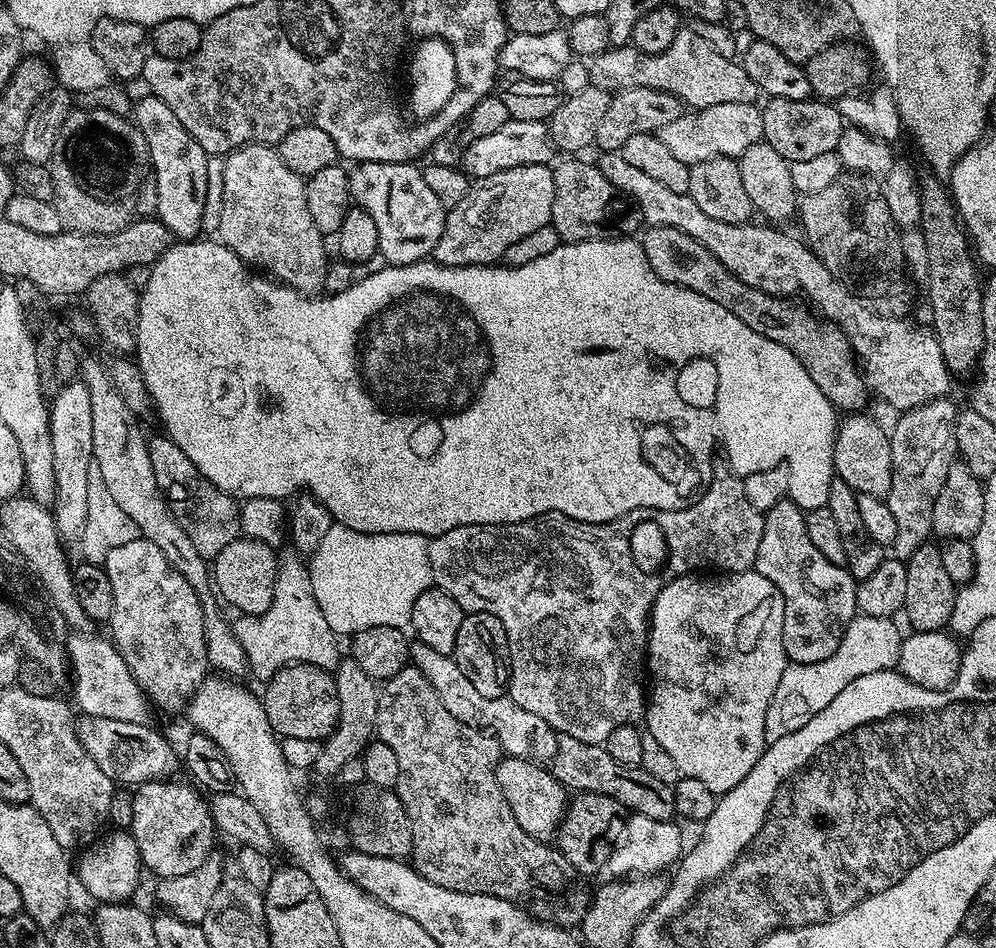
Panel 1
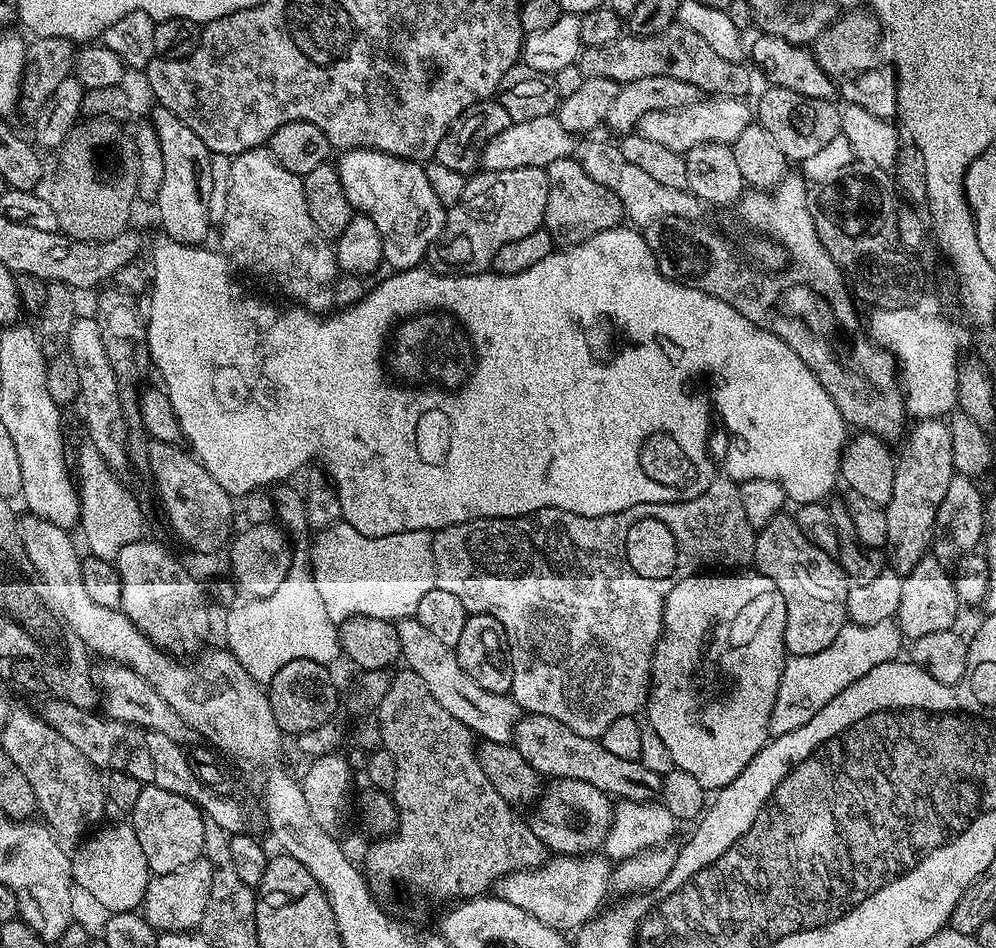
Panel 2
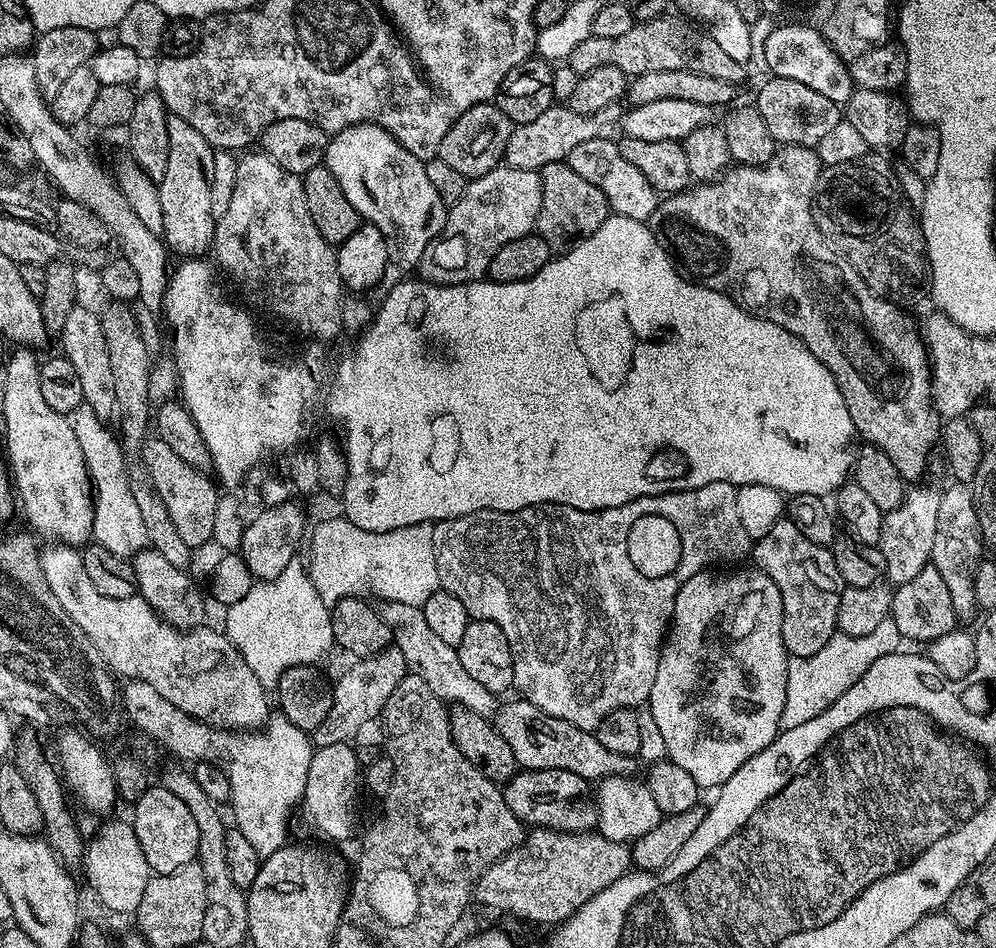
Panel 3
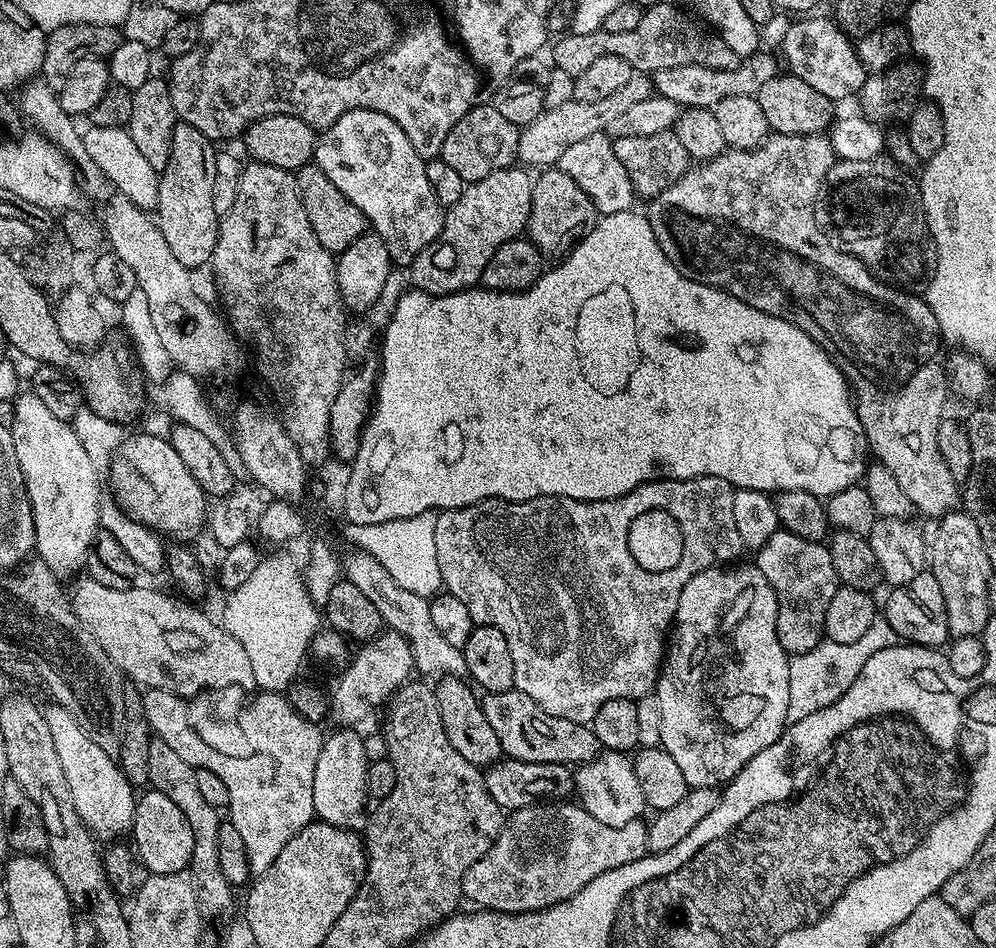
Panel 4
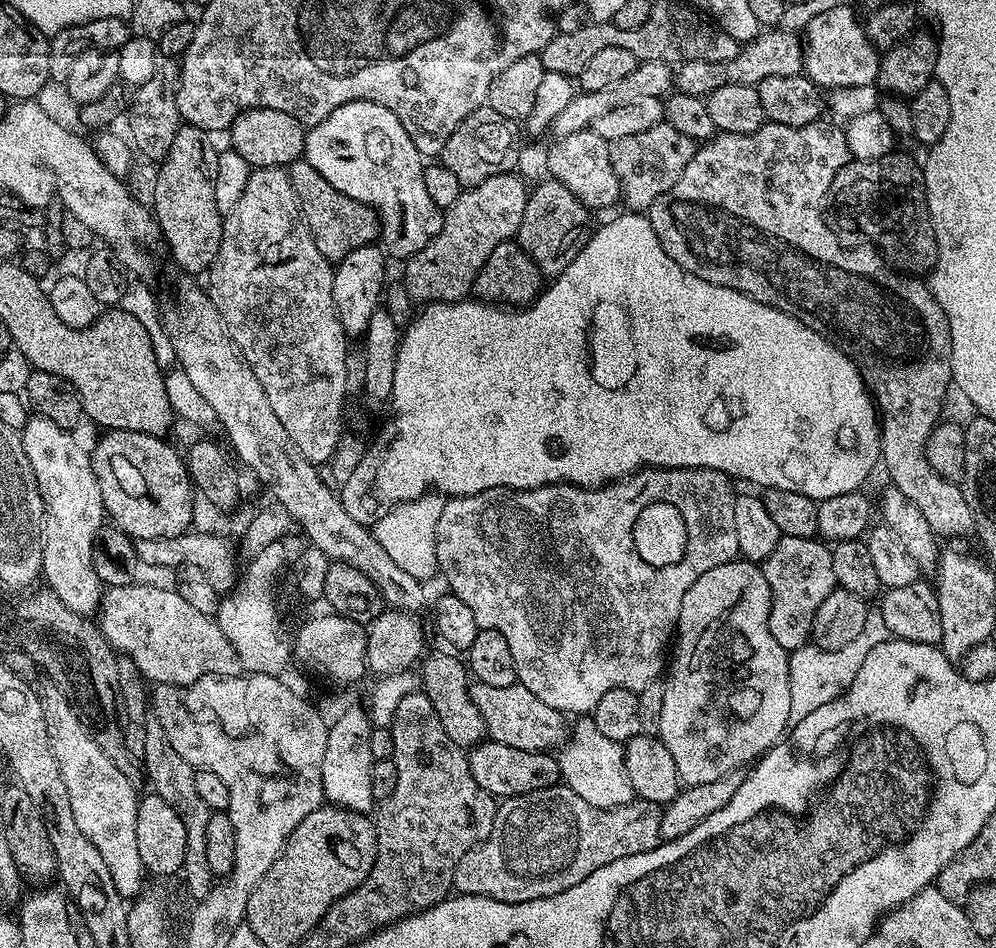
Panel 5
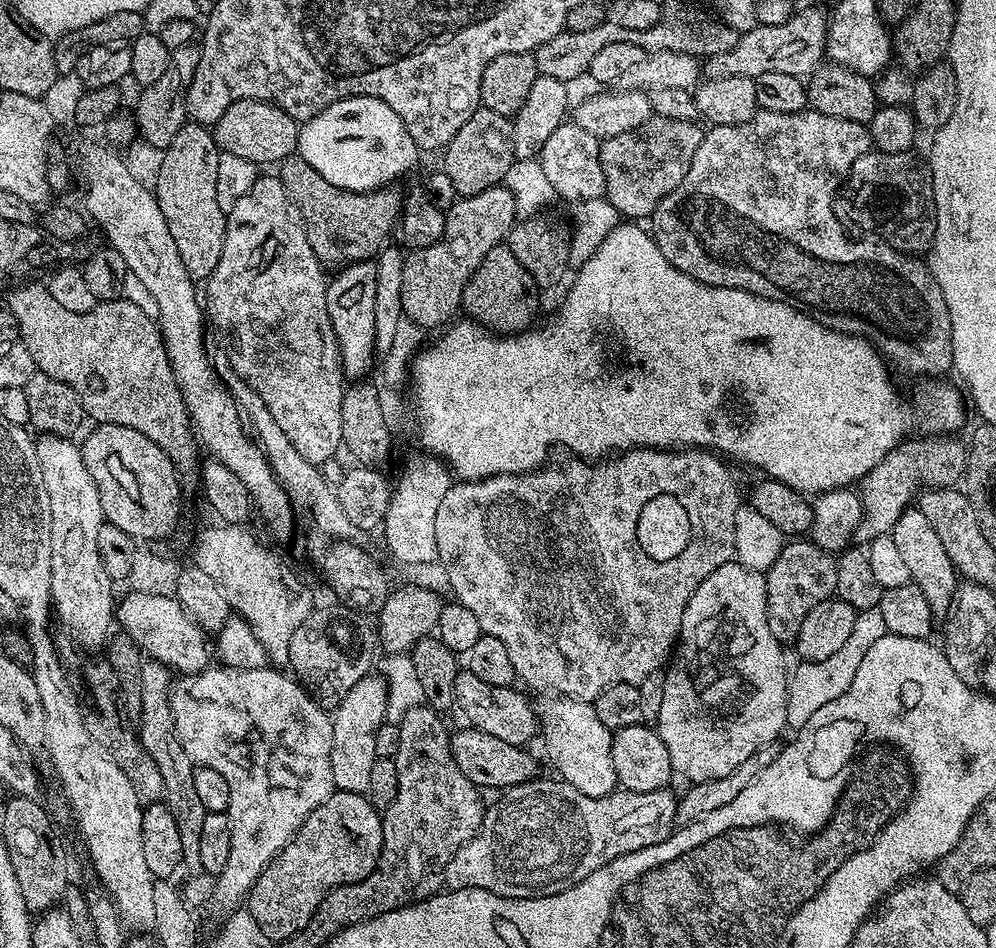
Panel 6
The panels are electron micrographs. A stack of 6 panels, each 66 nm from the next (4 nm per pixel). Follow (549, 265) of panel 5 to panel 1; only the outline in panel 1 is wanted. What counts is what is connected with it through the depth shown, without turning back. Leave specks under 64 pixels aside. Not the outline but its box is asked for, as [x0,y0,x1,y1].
[551,158,642,244]

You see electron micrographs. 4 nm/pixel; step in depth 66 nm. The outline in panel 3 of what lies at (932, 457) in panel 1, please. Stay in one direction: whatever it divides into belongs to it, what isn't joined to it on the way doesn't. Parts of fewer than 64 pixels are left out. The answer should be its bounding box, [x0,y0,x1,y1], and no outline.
[878,486,940,586]

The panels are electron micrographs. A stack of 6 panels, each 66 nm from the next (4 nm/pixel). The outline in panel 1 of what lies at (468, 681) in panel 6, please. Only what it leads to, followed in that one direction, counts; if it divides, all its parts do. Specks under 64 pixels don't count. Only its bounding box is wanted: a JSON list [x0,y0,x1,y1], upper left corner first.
[550,735,676,820]

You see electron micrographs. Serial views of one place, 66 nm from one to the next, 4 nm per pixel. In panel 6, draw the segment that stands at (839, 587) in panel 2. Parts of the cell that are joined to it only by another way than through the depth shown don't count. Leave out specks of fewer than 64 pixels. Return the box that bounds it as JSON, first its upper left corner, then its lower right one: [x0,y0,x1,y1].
[764,539,838,646]

